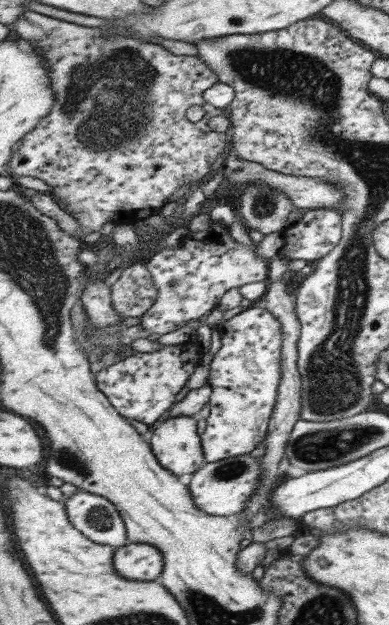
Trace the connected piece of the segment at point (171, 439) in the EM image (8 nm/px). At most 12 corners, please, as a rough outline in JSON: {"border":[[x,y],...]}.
{"border":[[196,416],[163,420],[153,452],[177,476],[208,462]]}

